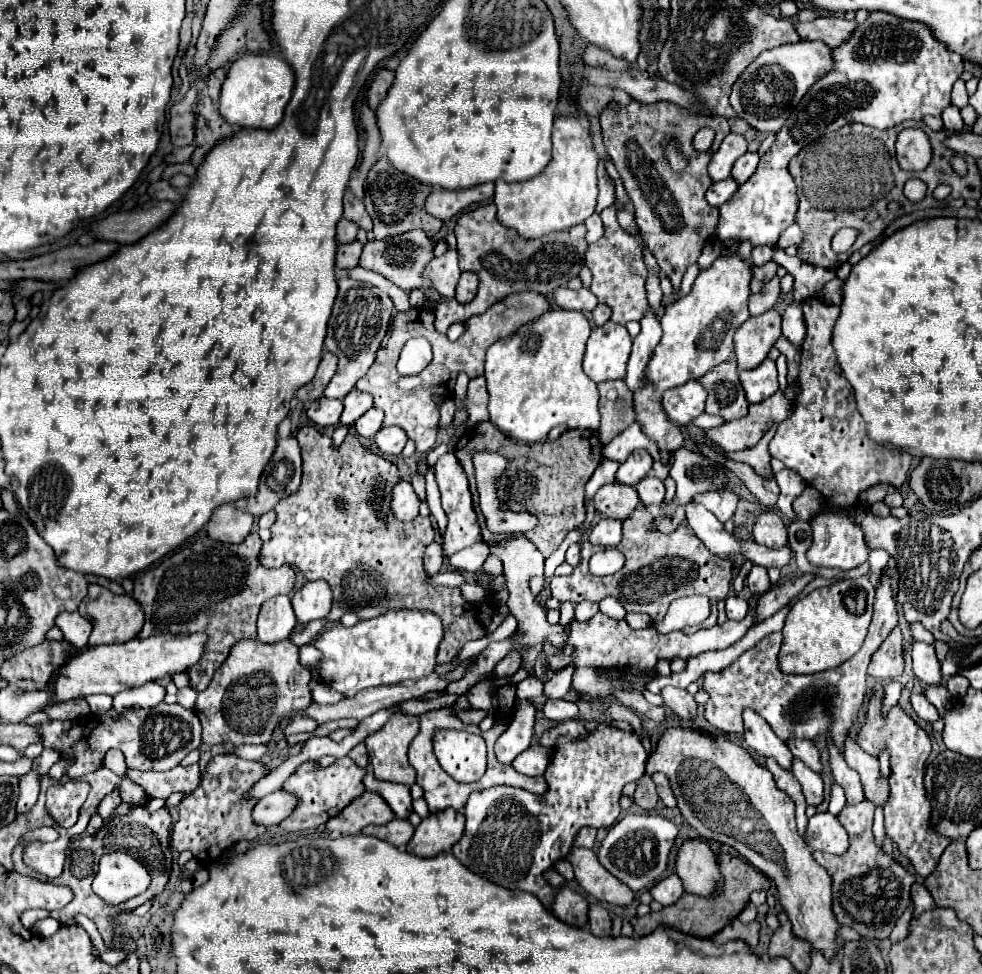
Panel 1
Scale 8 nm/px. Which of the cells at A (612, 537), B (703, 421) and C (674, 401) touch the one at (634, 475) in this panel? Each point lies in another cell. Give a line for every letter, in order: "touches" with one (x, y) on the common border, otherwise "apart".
A: apart
B: apart
C: apart

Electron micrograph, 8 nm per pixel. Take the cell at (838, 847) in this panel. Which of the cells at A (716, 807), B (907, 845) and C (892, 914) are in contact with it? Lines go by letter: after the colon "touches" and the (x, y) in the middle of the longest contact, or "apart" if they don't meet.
A: touches (807, 845)
B: apart
C: touches (848, 840)

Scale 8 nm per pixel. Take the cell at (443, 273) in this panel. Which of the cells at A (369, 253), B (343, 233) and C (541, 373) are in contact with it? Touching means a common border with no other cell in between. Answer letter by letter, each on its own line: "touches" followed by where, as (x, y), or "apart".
A: touches (427, 276)
B: apart
C: apart

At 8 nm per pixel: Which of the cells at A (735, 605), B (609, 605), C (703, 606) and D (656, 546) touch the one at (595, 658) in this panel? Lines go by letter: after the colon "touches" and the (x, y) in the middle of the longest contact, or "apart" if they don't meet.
A: touches (744, 617)
B: touches (611, 617)
C: touches (663, 632)
D: touches (706, 627)

